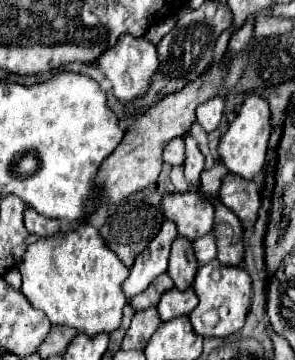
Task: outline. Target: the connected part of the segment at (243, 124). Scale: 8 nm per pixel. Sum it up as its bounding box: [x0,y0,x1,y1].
[219,94,271,180]

